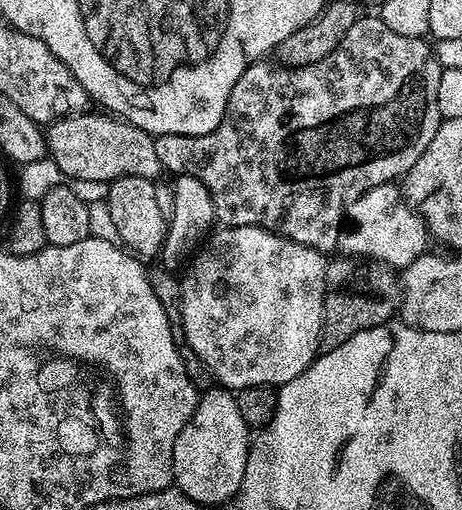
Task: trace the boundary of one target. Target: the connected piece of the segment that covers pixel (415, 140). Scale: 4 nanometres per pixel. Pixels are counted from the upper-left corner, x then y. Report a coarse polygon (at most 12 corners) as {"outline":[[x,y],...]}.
{"outline":[[360,16],[159,134],[223,227],[338,250],[444,121],[426,38]]}

